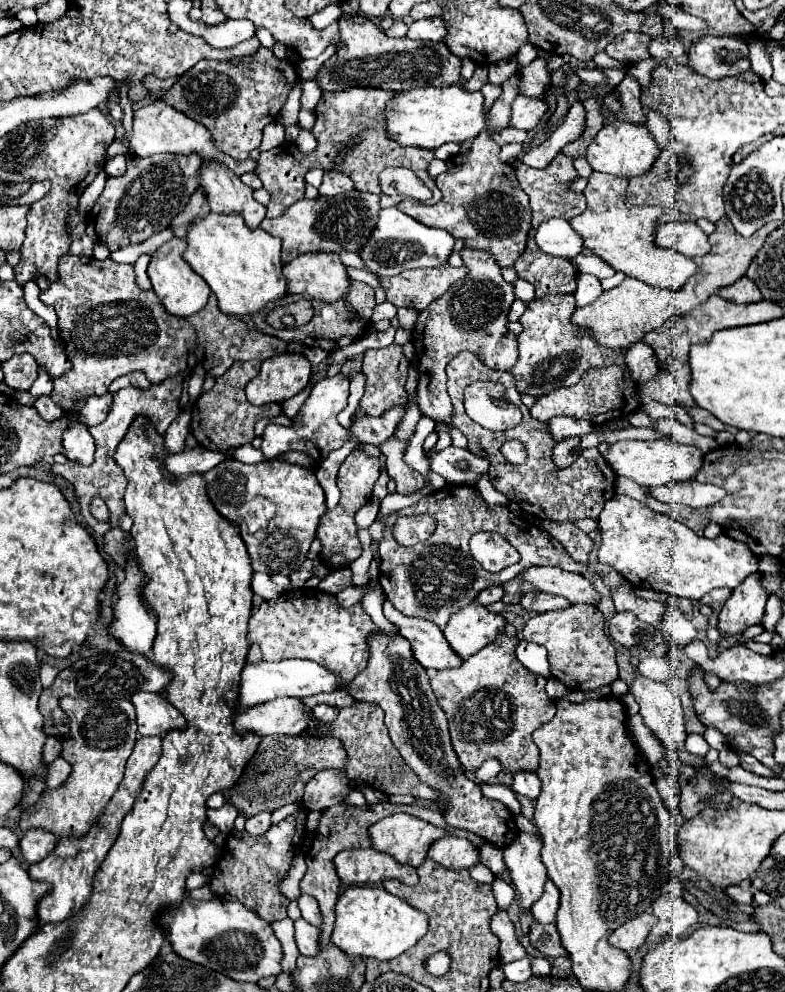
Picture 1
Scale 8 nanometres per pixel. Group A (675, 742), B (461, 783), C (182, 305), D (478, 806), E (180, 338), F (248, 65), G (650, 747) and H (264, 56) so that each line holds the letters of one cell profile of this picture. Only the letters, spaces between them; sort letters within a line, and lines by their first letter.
A
B D
C
E
F H
G

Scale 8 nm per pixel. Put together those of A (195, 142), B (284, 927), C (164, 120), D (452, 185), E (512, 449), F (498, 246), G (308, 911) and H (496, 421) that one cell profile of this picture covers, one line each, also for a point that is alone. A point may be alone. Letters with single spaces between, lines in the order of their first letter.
A C
B
D F
E
G
H

